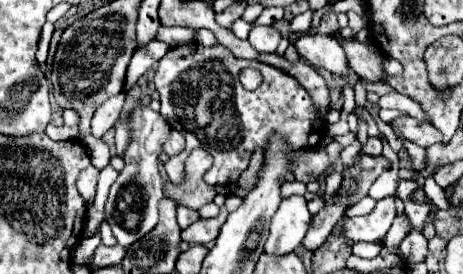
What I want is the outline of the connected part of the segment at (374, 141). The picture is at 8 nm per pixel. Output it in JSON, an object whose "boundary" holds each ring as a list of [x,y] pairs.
{"boundary":[[[369,138],[367,144],[361,148],[361,154],[367,154],[367,156],[379,156],[383,150],[383,142],[379,138]]]}

